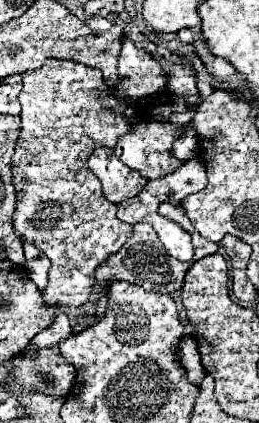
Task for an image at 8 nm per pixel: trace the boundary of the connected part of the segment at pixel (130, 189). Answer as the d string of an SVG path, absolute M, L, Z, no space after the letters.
M111 148L95 150L89 156L89 168L103 186L103 196L115 204L137 196L147 180L133 168L125 166Z

